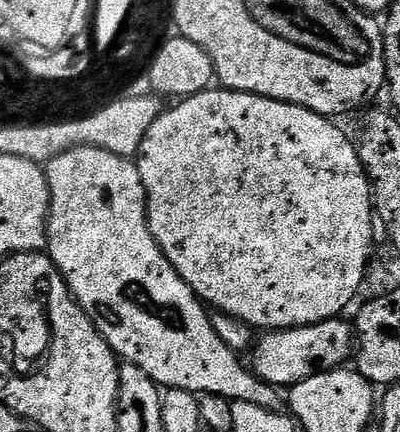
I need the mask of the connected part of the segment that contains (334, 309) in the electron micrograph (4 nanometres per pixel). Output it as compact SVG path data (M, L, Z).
M210 88L170 105L148 128L135 161L145 189L145 207L149 213L151 236L155 236L159 248L165 253L175 272L179 272L181 279L195 291L206 307L235 316L253 327L254 331L268 332L310 326L344 315L344 310L352 304L353 297L362 293L365 270L375 247L373 187L357 155L354 139L349 139L337 124L336 121L290 102L280 102L258 94L244 94L238 90Z

